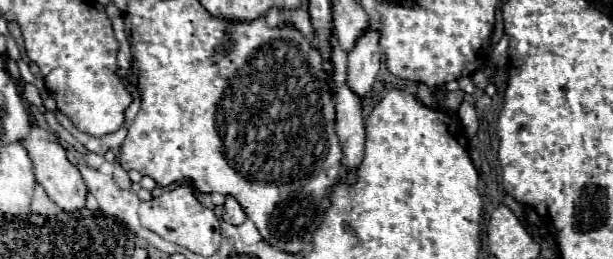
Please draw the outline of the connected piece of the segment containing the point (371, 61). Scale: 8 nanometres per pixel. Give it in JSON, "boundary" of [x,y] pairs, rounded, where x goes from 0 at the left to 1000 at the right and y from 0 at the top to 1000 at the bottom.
{"boundary":[[[602,112],[566,220],[566,336],[595,390],[605,367],[622,251],[618,127]]]}

